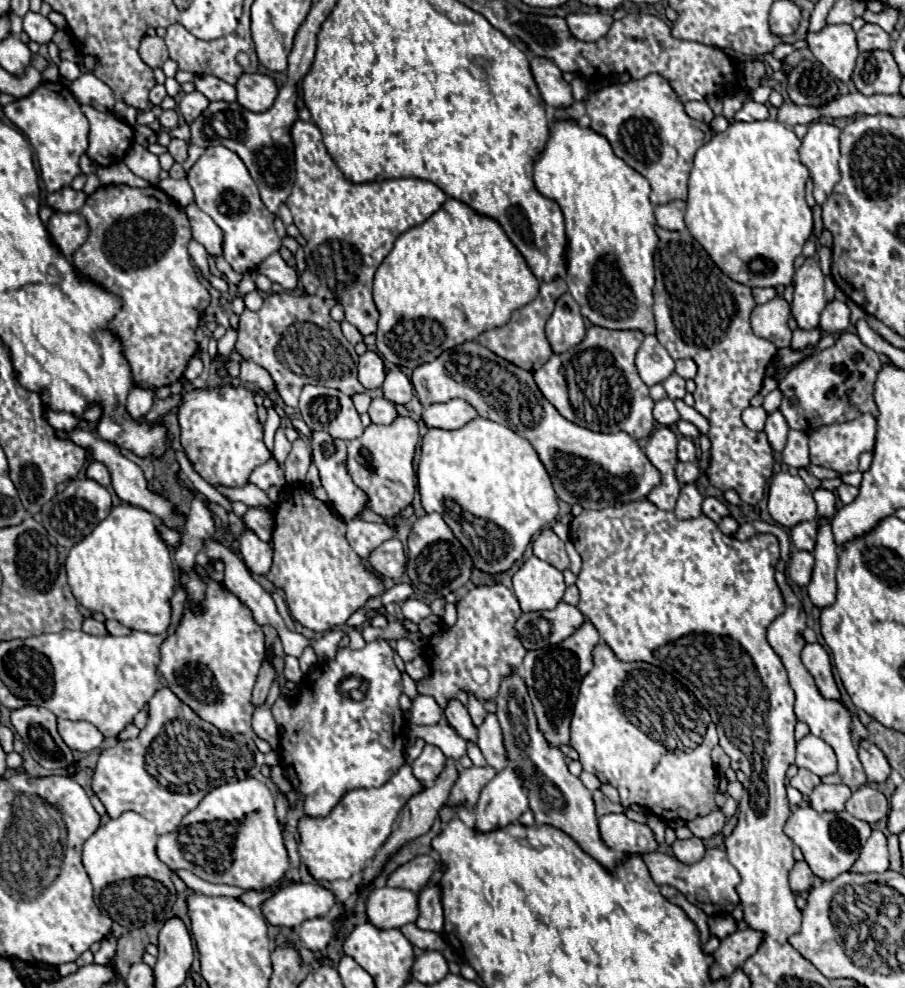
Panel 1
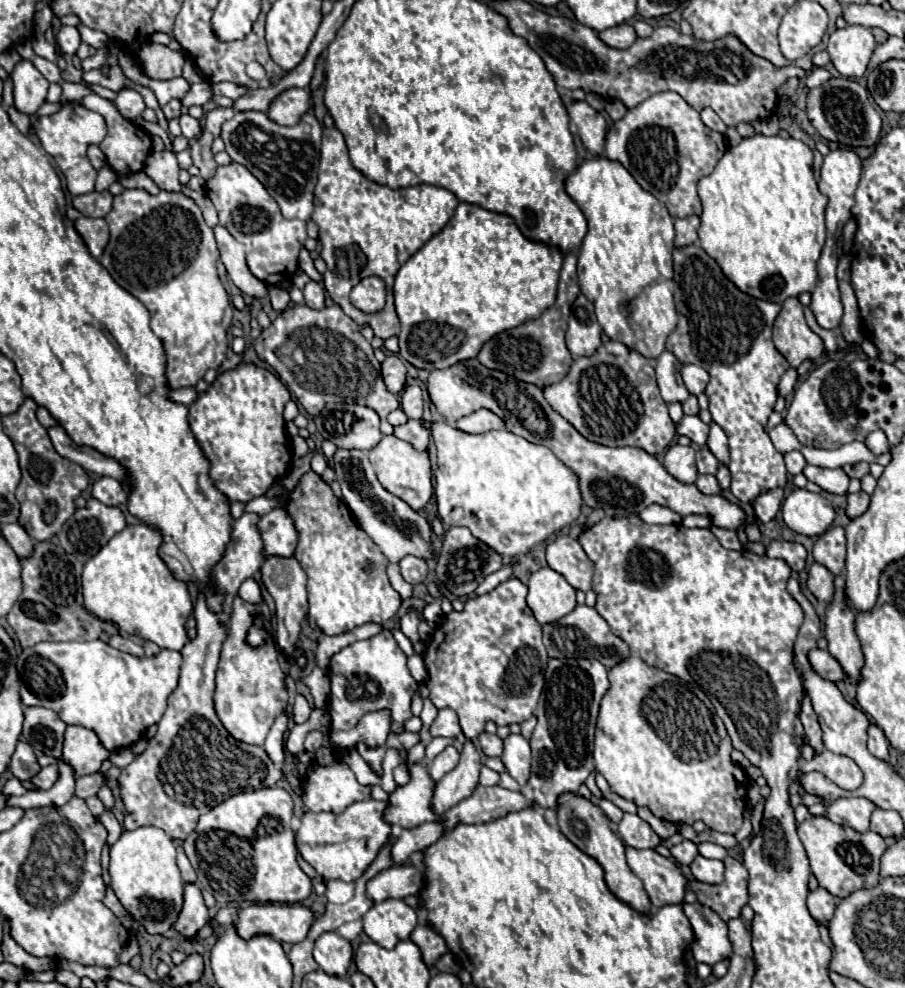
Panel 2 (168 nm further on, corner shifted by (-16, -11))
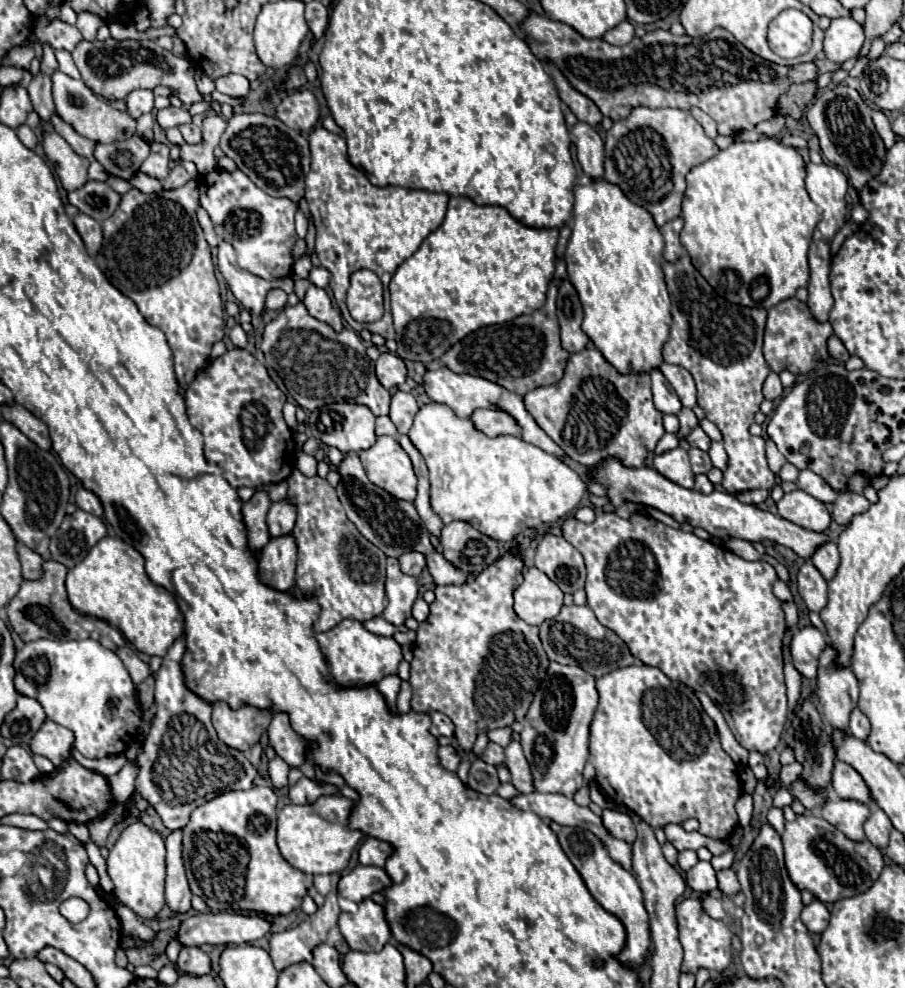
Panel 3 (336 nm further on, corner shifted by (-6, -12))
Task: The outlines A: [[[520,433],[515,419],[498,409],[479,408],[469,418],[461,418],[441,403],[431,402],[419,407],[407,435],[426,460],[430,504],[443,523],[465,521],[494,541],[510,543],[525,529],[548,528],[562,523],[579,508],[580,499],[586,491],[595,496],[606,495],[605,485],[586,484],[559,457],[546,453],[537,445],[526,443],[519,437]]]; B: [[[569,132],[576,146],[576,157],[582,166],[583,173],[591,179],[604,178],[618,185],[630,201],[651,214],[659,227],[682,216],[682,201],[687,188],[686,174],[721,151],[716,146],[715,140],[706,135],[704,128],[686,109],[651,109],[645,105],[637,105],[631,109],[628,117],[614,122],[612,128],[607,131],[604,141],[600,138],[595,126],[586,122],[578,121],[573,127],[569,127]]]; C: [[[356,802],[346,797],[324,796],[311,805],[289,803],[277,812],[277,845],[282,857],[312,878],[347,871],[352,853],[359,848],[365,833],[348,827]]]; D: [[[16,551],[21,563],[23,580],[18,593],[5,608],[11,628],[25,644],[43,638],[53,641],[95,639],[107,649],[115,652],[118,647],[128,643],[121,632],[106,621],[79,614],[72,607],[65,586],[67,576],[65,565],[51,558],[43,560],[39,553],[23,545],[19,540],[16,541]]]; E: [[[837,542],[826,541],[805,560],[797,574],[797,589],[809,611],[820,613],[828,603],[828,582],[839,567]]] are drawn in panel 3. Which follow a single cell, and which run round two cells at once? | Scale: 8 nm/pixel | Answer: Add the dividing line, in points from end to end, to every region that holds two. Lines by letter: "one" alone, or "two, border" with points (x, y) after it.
A: two, border (469, 418), (478, 430), (488, 436), (493, 437), (498, 434), (514, 434), (518, 436)
B: two, border (603, 141), (603, 159), (604, 177)
C: one
D: two, border (43, 560), (41, 562), (40, 575), (37, 578), (23, 579)
E: two, border (810, 560), (818, 571), (827, 582)

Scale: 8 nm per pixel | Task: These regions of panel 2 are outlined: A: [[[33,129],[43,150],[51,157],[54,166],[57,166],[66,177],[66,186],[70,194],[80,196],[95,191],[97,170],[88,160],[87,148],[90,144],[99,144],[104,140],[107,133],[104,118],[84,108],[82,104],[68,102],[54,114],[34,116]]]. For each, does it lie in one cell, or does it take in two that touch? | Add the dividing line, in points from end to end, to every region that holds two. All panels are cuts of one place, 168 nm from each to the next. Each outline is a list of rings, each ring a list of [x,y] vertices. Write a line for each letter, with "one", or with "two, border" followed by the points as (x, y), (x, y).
A: one

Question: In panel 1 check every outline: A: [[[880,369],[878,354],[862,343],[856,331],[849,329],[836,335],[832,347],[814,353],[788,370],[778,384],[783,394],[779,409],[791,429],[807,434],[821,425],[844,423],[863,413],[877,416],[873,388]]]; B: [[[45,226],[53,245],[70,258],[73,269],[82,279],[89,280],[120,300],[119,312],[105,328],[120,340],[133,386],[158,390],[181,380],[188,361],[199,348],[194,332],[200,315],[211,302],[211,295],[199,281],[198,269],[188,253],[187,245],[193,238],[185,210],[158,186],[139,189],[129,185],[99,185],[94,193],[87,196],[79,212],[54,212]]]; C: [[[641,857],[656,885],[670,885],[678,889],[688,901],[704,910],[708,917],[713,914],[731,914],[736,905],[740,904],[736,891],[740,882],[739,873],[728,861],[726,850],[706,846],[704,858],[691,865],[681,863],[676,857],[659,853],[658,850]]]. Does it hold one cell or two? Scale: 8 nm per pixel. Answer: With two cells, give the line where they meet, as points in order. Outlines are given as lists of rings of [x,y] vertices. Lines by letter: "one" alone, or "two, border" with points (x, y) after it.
A: one
B: two, border (79, 211), (85, 220), (88, 232), (83, 243), (70, 258)
C: one

